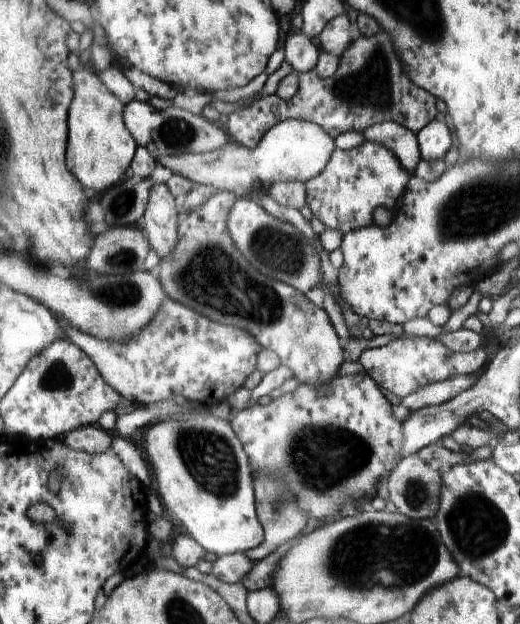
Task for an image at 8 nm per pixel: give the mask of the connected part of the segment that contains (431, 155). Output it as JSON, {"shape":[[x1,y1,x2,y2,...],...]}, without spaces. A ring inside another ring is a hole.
{"shape":[[434,120,424,130,415,134,421,158,428,162,442,160,450,148,450,132,446,124]]}

